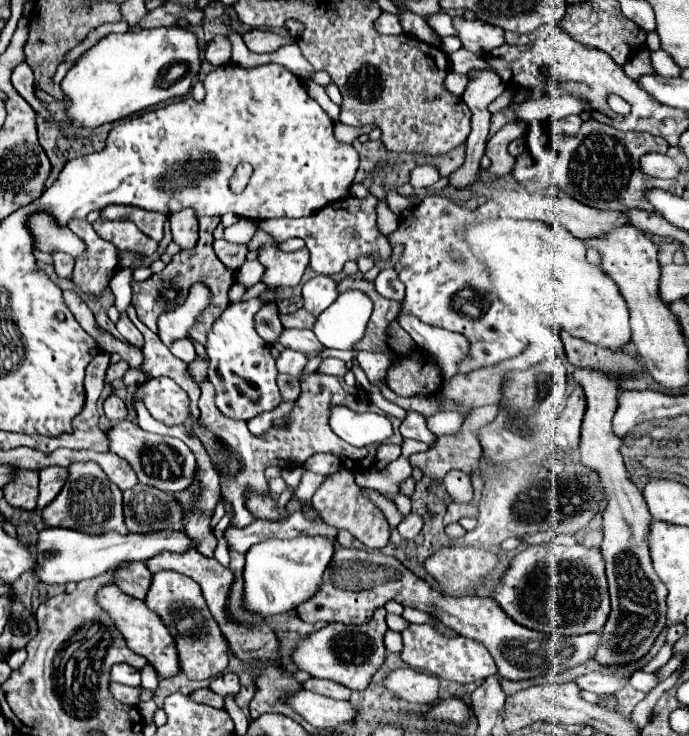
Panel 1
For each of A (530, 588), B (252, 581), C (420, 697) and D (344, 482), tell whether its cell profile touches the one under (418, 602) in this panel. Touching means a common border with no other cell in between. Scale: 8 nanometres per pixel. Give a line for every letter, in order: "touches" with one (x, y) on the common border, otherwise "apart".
A: touches (537, 630)
B: touches (322, 579)
C: apart
D: touches (375, 549)

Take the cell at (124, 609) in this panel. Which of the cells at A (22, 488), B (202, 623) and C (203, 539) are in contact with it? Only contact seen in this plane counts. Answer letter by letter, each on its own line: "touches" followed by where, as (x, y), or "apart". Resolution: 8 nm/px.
A: apart
B: touches (167, 630)
C: apart

